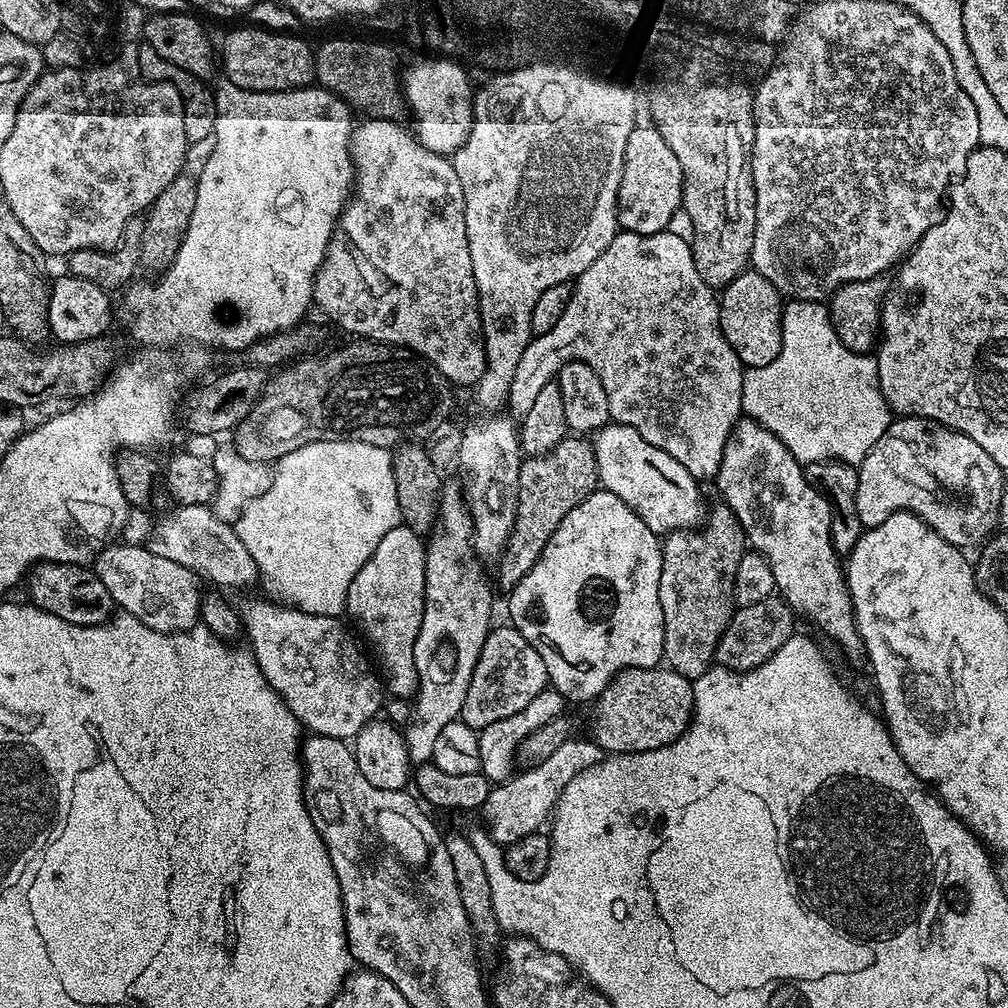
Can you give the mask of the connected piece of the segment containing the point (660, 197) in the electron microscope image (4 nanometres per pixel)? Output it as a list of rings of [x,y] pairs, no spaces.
[[[638,126],[630,134],[630,142],[626,144],[618,201],[620,228],[625,232],[643,236],[663,232],[667,229],[670,218],[674,218],[674,214],[681,211],[683,198],[682,166],[678,166],[674,150],[666,146],[666,138],[658,134],[656,127]]]

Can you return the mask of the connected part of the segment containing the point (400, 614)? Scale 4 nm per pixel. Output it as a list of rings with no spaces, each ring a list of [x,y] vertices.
[[[408,525],[394,527],[382,538],[374,554],[371,555],[355,575],[347,591],[347,615],[351,615],[366,634],[375,665],[387,693],[398,698],[411,699],[419,688],[417,668],[414,662],[414,644],[422,624],[422,610],[425,608],[425,550],[423,537],[410,530]]]

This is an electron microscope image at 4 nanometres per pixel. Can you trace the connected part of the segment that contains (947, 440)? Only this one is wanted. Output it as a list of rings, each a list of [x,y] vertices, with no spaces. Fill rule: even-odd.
[[[900,416],[893,419],[886,434],[882,434],[882,438],[878,438],[874,450],[870,450],[870,454],[866,454],[866,458],[858,465],[856,513],[865,529],[869,529],[874,526],[882,526],[882,522],[886,522],[886,518],[890,518],[890,514],[895,512],[912,512],[918,518],[922,518],[922,522],[929,524],[942,538],[946,538],[948,544],[953,544],[955,548],[961,550],[969,550],[968,548],[972,547],[975,549],[977,546],[983,545],[997,531],[1000,522],[1002,492],[1006,487],[1004,476],[1006,476],[1005,469],[1000,468],[998,462],[994,462],[994,458],[990,458],[990,454],[986,454],[986,450],[982,450],[982,446],[978,446],[978,442],[974,442],[974,438],[966,438],[966,434],[956,432],[952,428],[940,424],[937,420],[927,420],[924,416]]]

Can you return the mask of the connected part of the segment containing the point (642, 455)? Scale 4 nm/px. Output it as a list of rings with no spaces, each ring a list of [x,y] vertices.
[[[609,422],[596,429],[591,441],[599,487],[610,494],[618,494],[657,536],[663,538],[669,532],[696,530],[703,525],[706,507],[700,493],[701,485],[682,462],[670,458],[666,450],[650,446],[638,430],[625,424]]]

